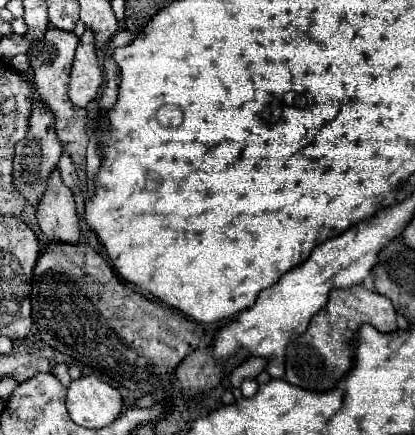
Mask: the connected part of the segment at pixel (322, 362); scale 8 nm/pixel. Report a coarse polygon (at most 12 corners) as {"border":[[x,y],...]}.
{"border":[[333,288],[285,354],[285,380],[331,390],[361,324],[397,330],[387,296]]}

